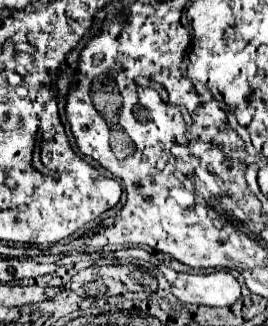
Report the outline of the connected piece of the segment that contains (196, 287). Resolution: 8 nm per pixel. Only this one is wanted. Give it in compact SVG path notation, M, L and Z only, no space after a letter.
M160 264L159 270L165 274L171 292L185 304L231 306L241 296L237 278L227 270L211 274L179 274L164 264Z

